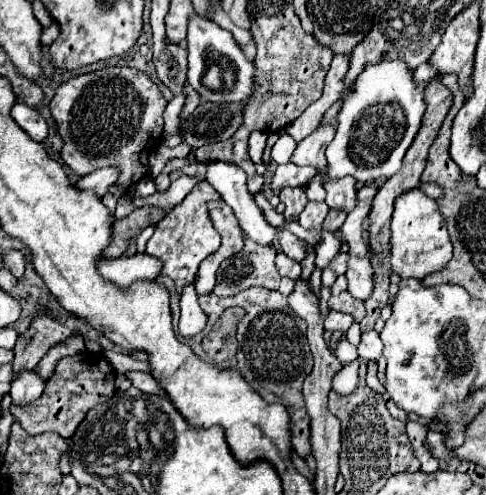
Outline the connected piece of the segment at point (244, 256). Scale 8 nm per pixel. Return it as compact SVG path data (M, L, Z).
M245 238L245 248L219 266L213 294L235 296L251 286L277 290L281 276L275 266L275 256L277 250L273 246L261 246Z

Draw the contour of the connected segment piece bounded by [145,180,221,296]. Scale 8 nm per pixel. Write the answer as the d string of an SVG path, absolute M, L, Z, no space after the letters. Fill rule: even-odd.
M199 180L197 186L185 196L185 200L181 204L177 204L155 226L155 234L147 240L145 254L155 256L157 260L163 262L161 276L169 276L175 282L179 296L181 296L181 292L183 292L183 288L187 284L193 284L199 264L209 254L213 254L219 248L219 244L221 244L219 232L215 232L215 226L211 224L211 216L207 212L207 202L219 200L219 198L221 198L219 192L215 192L215 188L211 188L211 184L207 184L205 180Z

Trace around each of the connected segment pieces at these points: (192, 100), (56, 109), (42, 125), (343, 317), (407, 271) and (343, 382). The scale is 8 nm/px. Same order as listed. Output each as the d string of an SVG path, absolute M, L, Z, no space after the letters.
M185 84L183 92L185 92L185 96L187 96L187 102L185 102L185 108L183 108L183 116L181 116L181 120L187 118L187 116L199 106L199 94L197 94L189 84Z
M107 66L81 74L61 84L49 104L65 146L63 162L77 174L85 176L97 168L117 168L117 184L129 192L141 178L149 176L149 154L161 144L163 112L167 100L157 84L135 68Z
M17 102L17 104L13 104L13 108L11 108L11 116L13 116L13 120L15 120L33 140L45 140L45 138L47 138L49 126L47 126L45 118L41 116L41 112L37 112L37 110L33 110L33 108L29 108L29 106Z
M331 310L327 320L325 320L325 330L329 334L333 332L347 332L349 326L353 322L353 316L351 314L345 314L345 312L337 312L337 310Z
M417 188L405 192L395 202L395 212L391 220L391 268L401 278L417 278L443 270L453 256L451 240L445 228L445 220L437 210L433 198L425 196Z
M353 360L349 364L345 364L333 378L333 384L331 384L331 390L337 392L339 396L347 396L347 394L353 394L357 384L359 384L359 364L361 360Z

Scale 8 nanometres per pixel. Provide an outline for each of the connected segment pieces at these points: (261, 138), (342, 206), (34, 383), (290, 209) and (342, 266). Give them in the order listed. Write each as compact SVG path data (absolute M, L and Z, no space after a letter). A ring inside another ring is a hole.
M253 131L248 141L249 156L256 164L262 163L263 151L266 146L267 132Z
M351 176L339 178L339 180L331 180L325 182L325 190L327 190L327 206L335 208L335 210L343 210L343 212L351 212L359 200L357 200L357 180Z
M23 372L13 384L11 384L11 398L15 406L27 406L39 398L43 392L45 382L35 372Z
M285 187L281 189L279 199L285 204L283 215L288 220L298 218L308 203L304 190L298 187Z
M339 252L339 256L335 256L335 260L331 260L327 268L338 275L343 275L347 270L347 252Z

